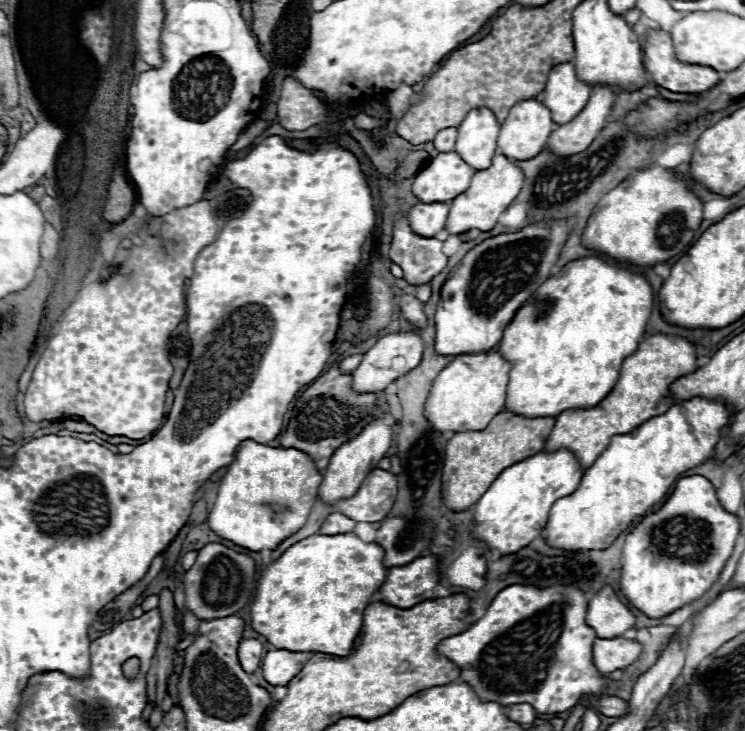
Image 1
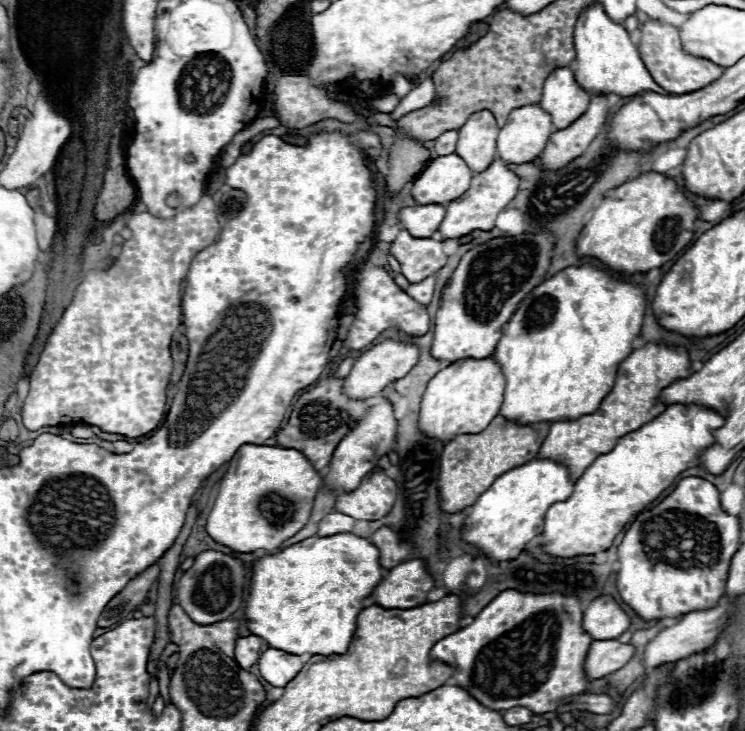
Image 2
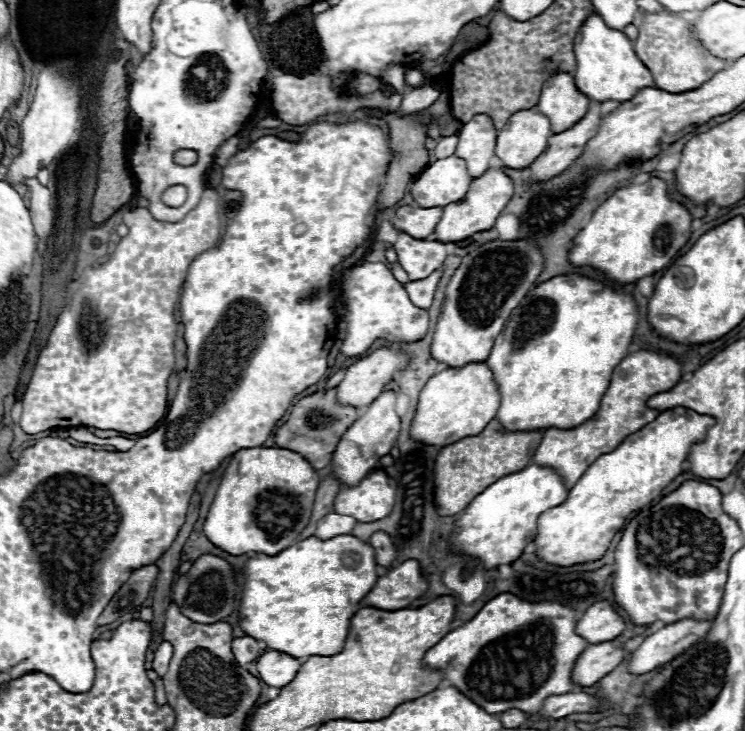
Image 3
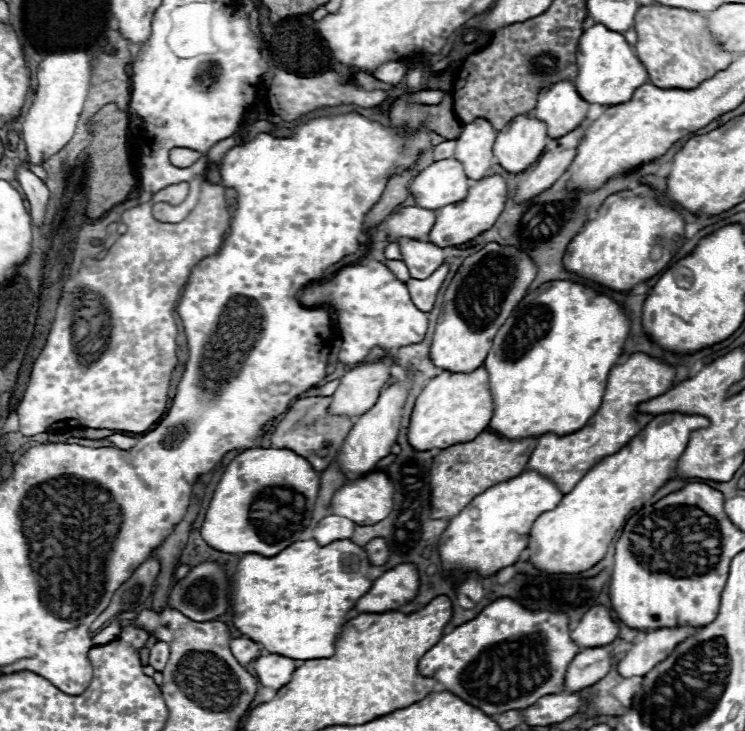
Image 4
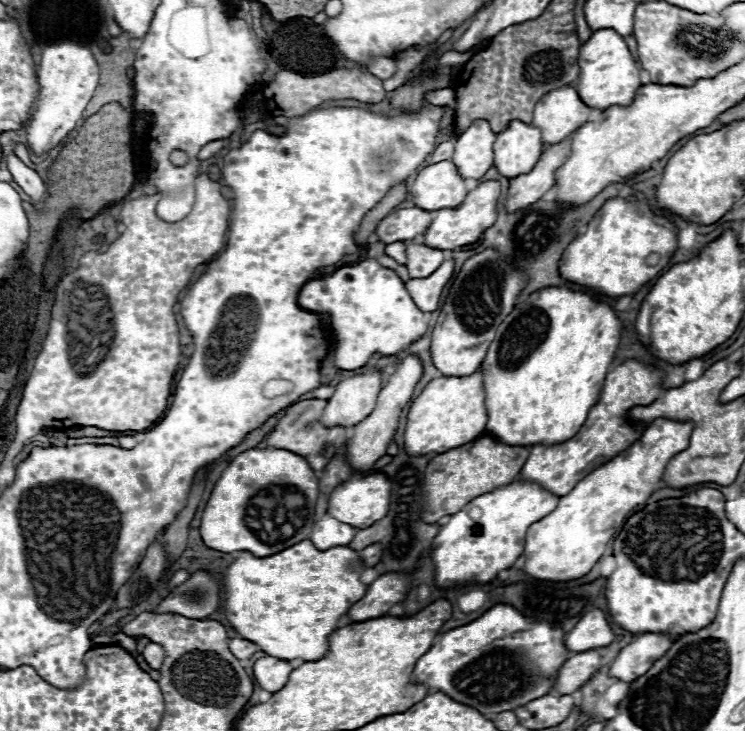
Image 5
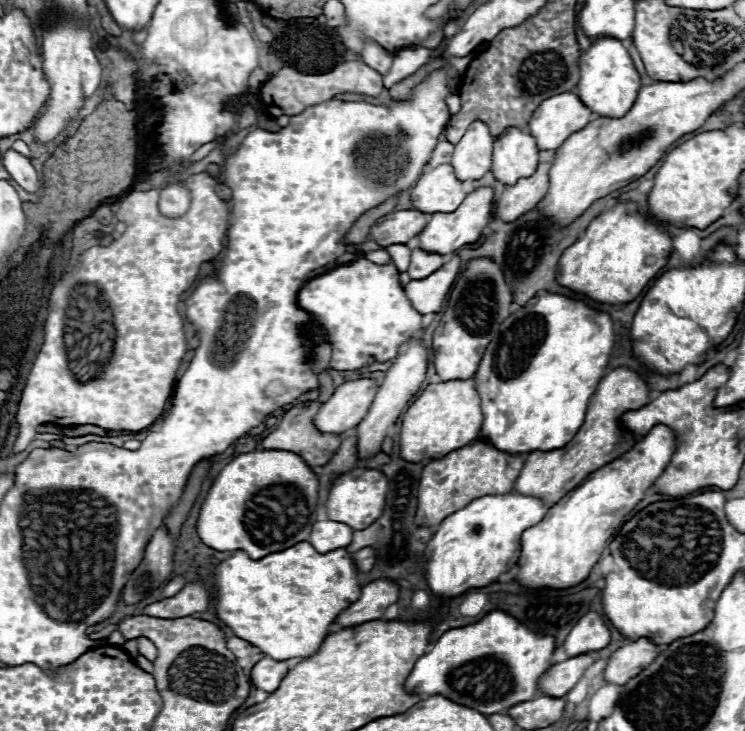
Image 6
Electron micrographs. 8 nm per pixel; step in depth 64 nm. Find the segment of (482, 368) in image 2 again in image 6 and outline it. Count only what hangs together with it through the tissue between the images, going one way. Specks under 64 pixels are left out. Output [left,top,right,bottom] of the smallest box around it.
[400,378,484,462]

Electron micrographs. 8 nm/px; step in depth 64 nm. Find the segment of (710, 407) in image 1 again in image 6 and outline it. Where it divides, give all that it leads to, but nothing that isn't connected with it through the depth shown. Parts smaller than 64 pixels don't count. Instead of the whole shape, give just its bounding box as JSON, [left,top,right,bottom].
[516,424,674,590]

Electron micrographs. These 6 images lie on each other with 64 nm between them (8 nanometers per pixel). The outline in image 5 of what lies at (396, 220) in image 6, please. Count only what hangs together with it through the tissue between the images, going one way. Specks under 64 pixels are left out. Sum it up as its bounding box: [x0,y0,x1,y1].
[376,208,432,244]

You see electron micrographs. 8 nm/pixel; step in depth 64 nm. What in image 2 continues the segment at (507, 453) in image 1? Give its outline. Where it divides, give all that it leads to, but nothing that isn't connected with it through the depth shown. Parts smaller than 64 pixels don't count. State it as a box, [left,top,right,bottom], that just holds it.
[438,416,550,514]

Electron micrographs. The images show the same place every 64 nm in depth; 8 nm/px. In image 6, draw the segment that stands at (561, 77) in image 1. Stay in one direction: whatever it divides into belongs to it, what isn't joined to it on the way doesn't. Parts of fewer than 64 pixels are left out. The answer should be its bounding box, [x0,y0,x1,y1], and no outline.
[528,92,592,150]

